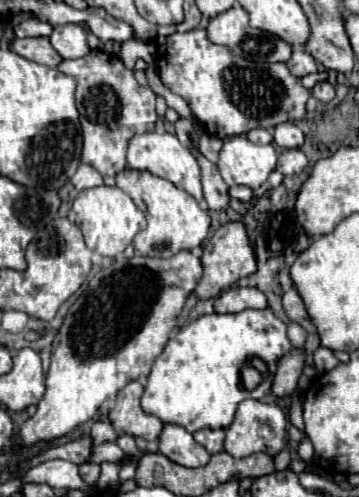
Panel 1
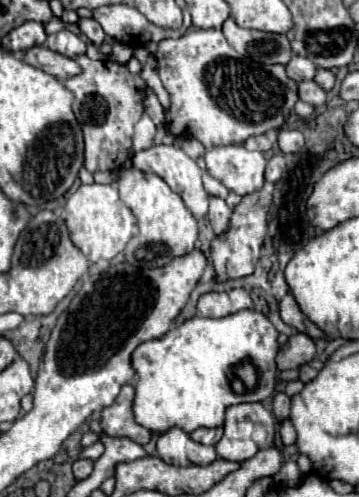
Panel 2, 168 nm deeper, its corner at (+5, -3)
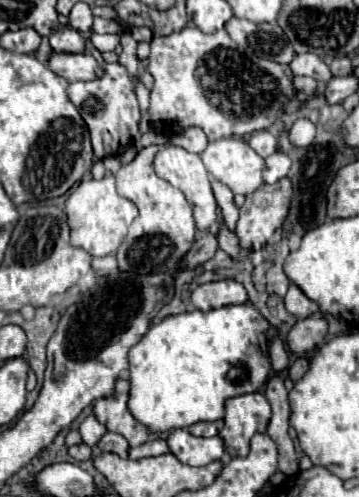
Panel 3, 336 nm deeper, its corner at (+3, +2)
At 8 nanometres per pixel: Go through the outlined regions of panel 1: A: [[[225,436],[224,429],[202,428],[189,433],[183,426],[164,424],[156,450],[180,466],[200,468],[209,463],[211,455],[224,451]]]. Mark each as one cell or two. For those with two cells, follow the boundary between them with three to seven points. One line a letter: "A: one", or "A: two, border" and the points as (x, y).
A: two, border (192, 433), (192, 436), (211, 454)

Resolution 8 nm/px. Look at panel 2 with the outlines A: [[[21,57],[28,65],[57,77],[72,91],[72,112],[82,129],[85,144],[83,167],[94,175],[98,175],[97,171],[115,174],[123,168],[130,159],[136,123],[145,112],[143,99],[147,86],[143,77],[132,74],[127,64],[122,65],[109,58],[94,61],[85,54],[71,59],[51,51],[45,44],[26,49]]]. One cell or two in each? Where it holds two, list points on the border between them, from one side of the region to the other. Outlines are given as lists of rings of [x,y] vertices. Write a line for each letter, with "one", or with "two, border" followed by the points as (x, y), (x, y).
A: two, border (75, 59), (75, 62), (80, 67), (80, 71), (62, 81)

